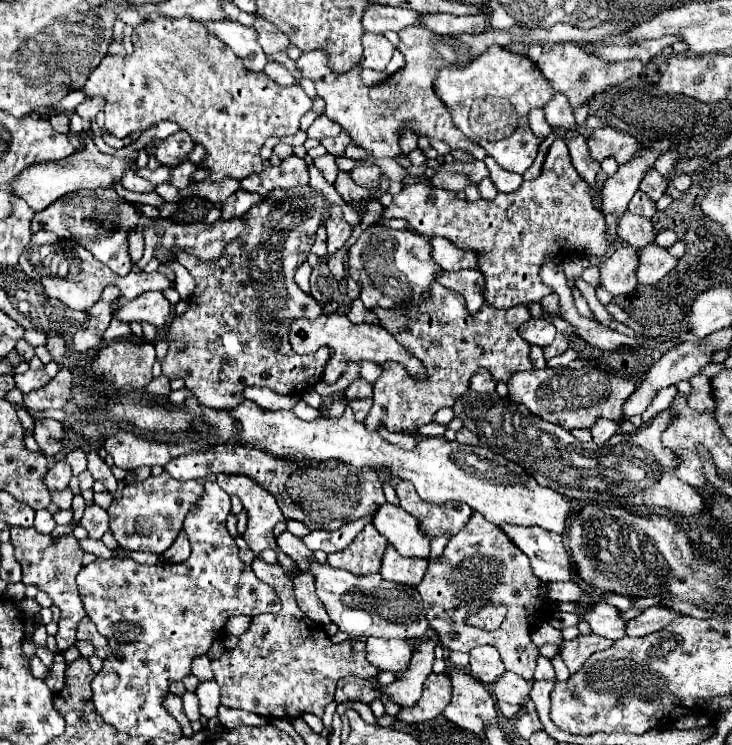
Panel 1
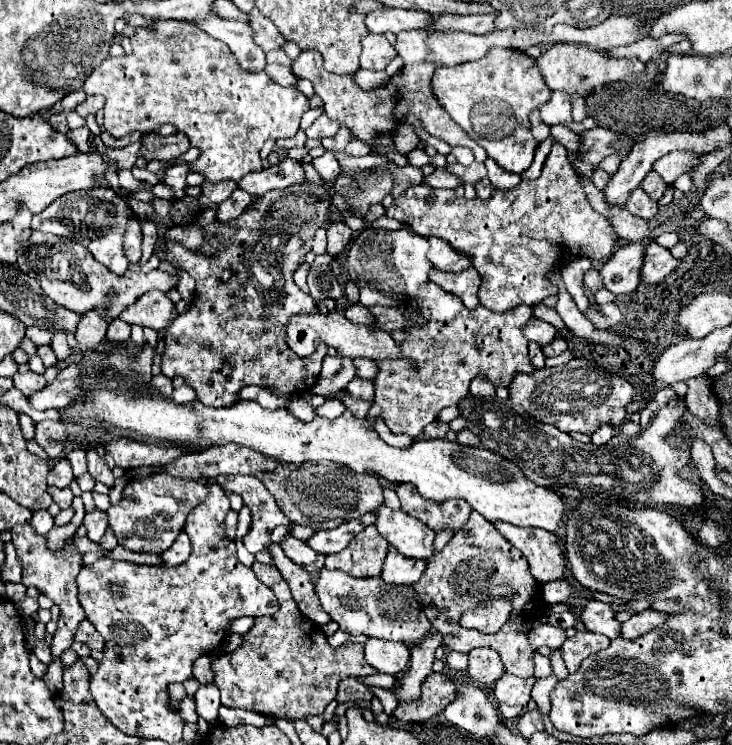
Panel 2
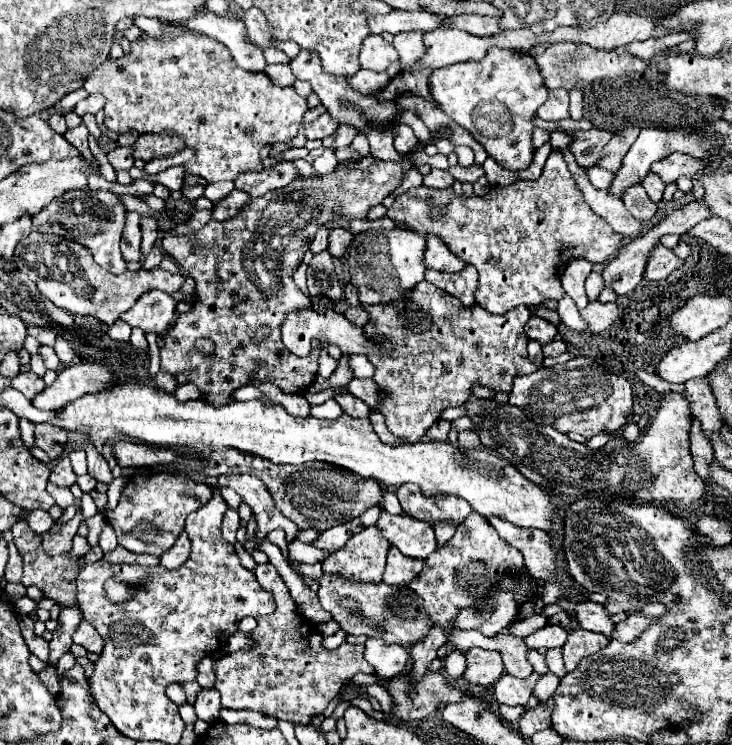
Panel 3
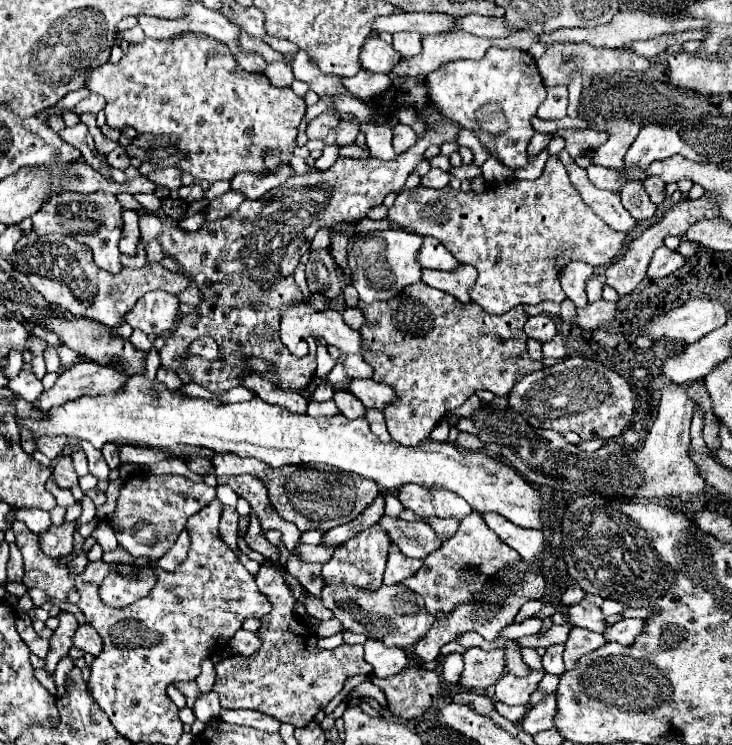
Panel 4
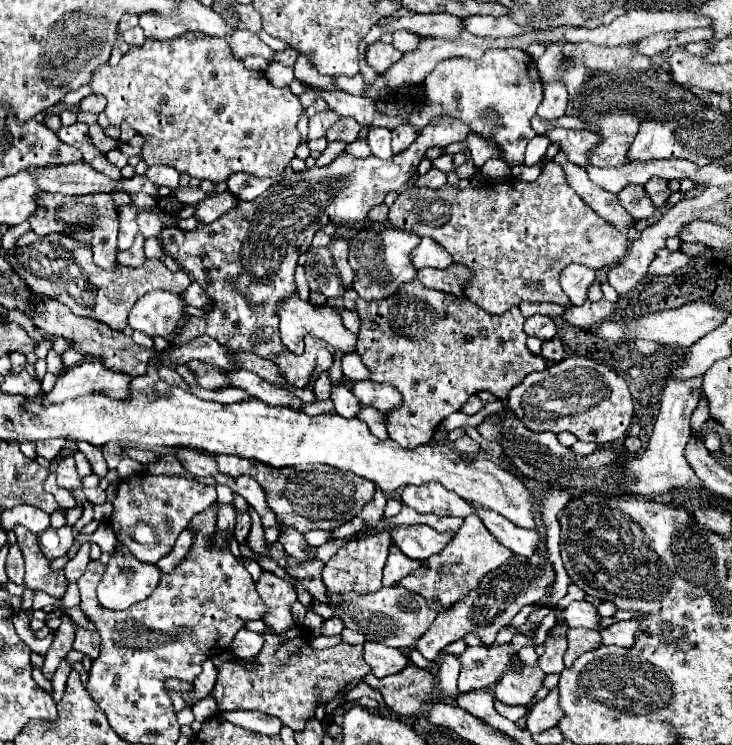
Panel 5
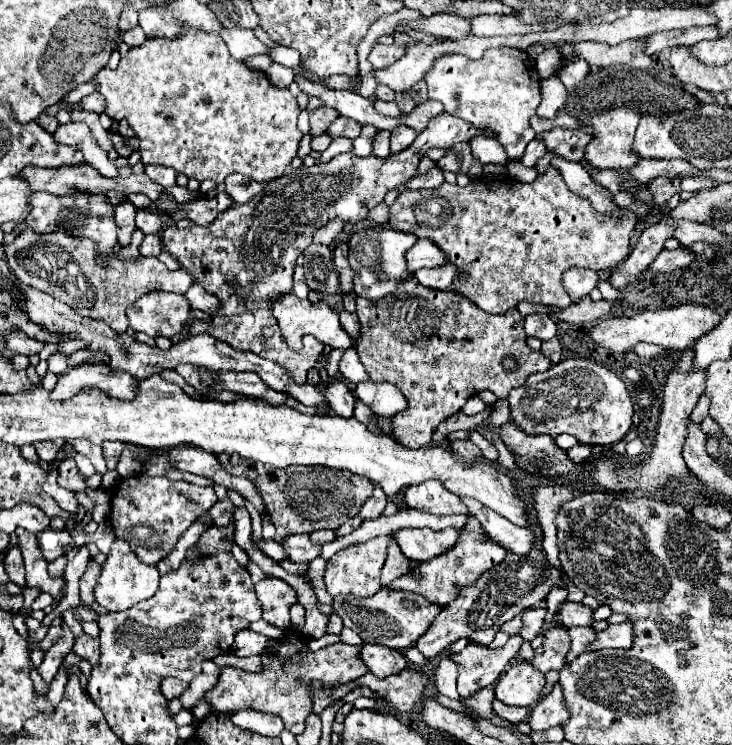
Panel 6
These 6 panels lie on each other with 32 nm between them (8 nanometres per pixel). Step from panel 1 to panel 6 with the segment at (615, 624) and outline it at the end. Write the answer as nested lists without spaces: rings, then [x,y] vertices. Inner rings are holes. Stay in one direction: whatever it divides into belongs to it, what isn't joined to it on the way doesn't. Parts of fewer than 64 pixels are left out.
[[[564,602],[562,608],[556,612],[556,622],[572,628],[572,626],[590,626],[592,624],[592,610],[584,604],[576,602]]]

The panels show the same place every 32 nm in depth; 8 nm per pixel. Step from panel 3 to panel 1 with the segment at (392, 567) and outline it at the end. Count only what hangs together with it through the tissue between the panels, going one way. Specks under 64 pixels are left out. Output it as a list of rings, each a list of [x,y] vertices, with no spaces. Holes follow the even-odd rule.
[[[388,546],[384,560],[382,560],[380,574],[382,574],[382,578],[388,578],[390,582],[416,586],[422,580],[426,568],[428,568],[428,560],[404,558],[392,546]]]

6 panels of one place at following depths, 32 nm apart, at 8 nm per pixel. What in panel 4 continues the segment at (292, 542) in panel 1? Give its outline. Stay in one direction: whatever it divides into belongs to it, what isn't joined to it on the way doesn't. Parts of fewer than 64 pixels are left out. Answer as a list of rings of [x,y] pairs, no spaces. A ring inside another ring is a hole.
[[[300,544],[302,550],[302,558],[304,560],[314,560],[314,562],[328,562],[334,554],[334,548],[332,546],[308,546],[308,544]]]

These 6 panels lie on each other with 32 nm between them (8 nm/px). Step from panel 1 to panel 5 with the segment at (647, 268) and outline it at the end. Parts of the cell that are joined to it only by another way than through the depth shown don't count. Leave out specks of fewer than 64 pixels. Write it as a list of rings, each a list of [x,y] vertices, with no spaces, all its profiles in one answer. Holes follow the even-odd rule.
[[[662,248],[656,258],[652,260],[650,264],[650,274],[656,274],[656,276],[664,276],[664,274],[672,274],[674,270],[686,266],[690,262],[690,256],[686,256],[682,250],[676,250],[676,252],[670,252],[666,248]]]

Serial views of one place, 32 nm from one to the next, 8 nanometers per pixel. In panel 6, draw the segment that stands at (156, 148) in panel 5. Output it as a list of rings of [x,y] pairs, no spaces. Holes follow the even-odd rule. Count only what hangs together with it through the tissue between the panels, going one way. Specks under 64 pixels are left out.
[[[184,26],[180,30],[180,34],[176,38],[148,38],[142,46],[138,48],[130,48],[130,52],[120,60],[118,68],[116,70],[108,70],[108,68],[102,68],[96,78],[98,82],[98,92],[106,98],[108,102],[108,108],[106,108],[106,114],[112,118],[112,120],[122,120],[126,118],[130,128],[134,130],[136,138],[140,140],[140,154],[142,154],[142,162],[144,164],[162,164],[162,166],[170,166],[174,168],[176,172],[180,174],[186,174],[188,178],[196,178],[198,182],[204,182],[204,180],[212,180],[216,184],[222,184],[224,178],[228,174],[242,174],[242,176],[250,176],[254,178],[256,182],[268,182],[268,180],[274,180],[278,176],[284,174],[284,170],[288,168],[290,160],[296,156],[296,150],[298,150],[298,144],[302,140],[302,132],[298,130],[296,126],[296,120],[298,120],[298,114],[300,114],[300,108],[296,104],[296,98],[286,90],[286,88],[276,88],[268,82],[266,74],[264,72],[256,72],[256,70],[250,70],[244,62],[238,62],[230,56],[224,40],[220,38],[220,34],[216,32],[204,32],[204,30],[196,30],[196,28],[190,28],[190,26]]]

